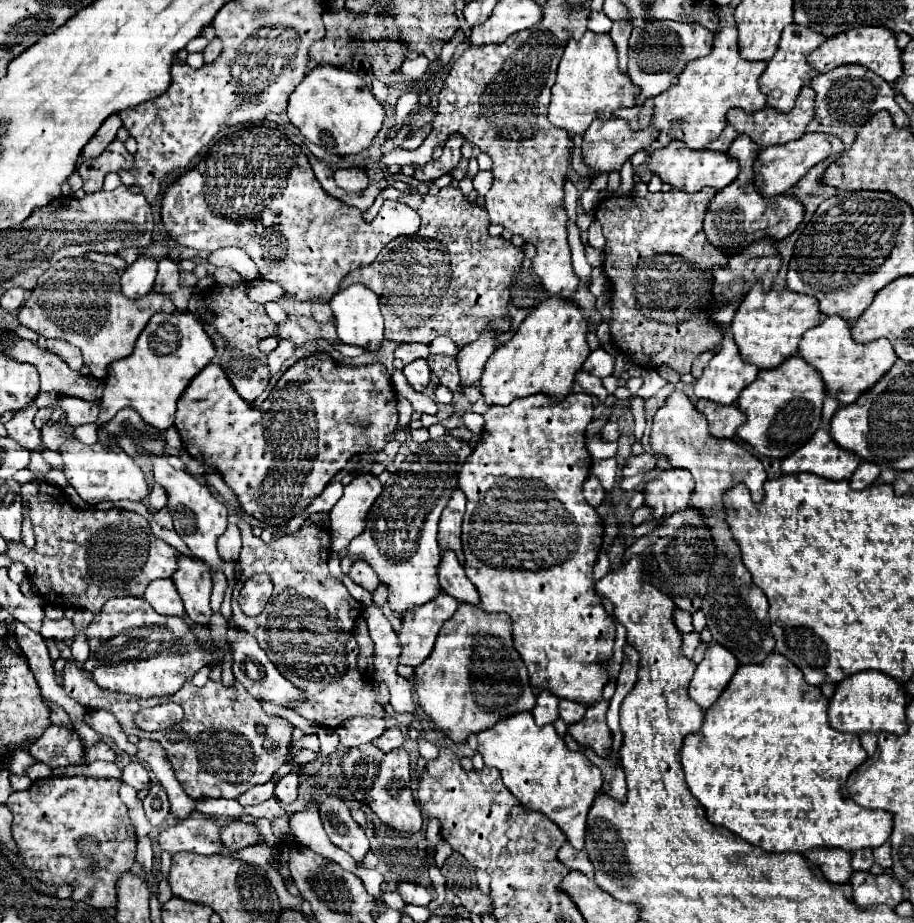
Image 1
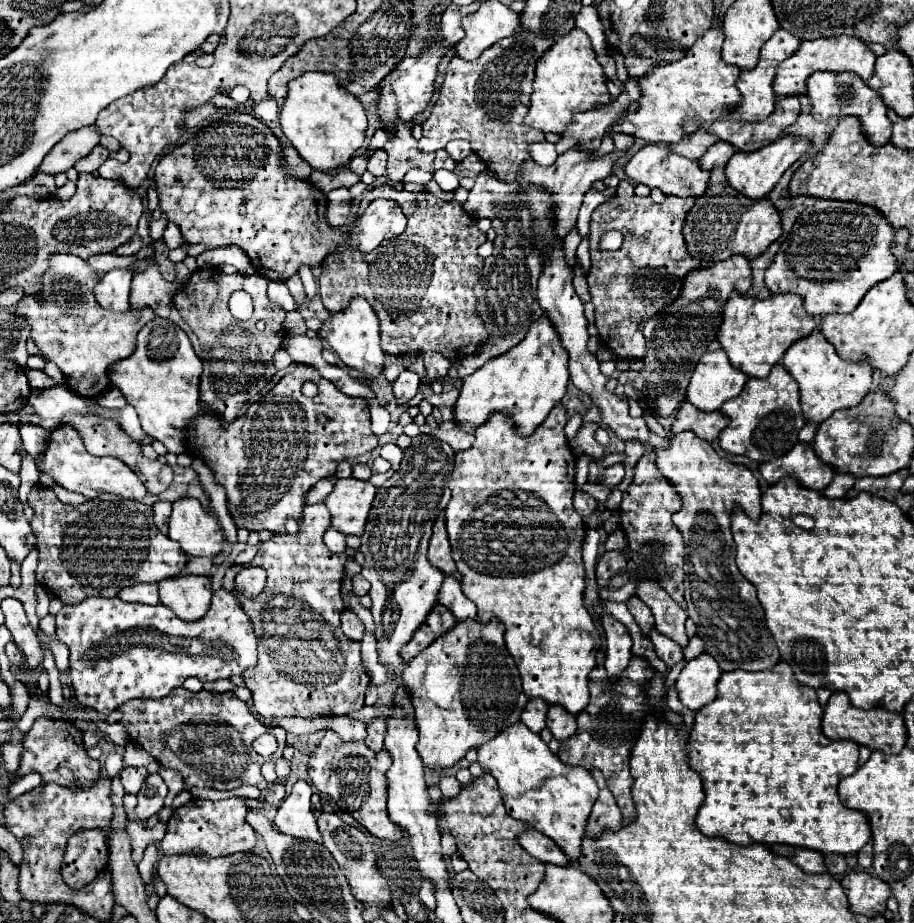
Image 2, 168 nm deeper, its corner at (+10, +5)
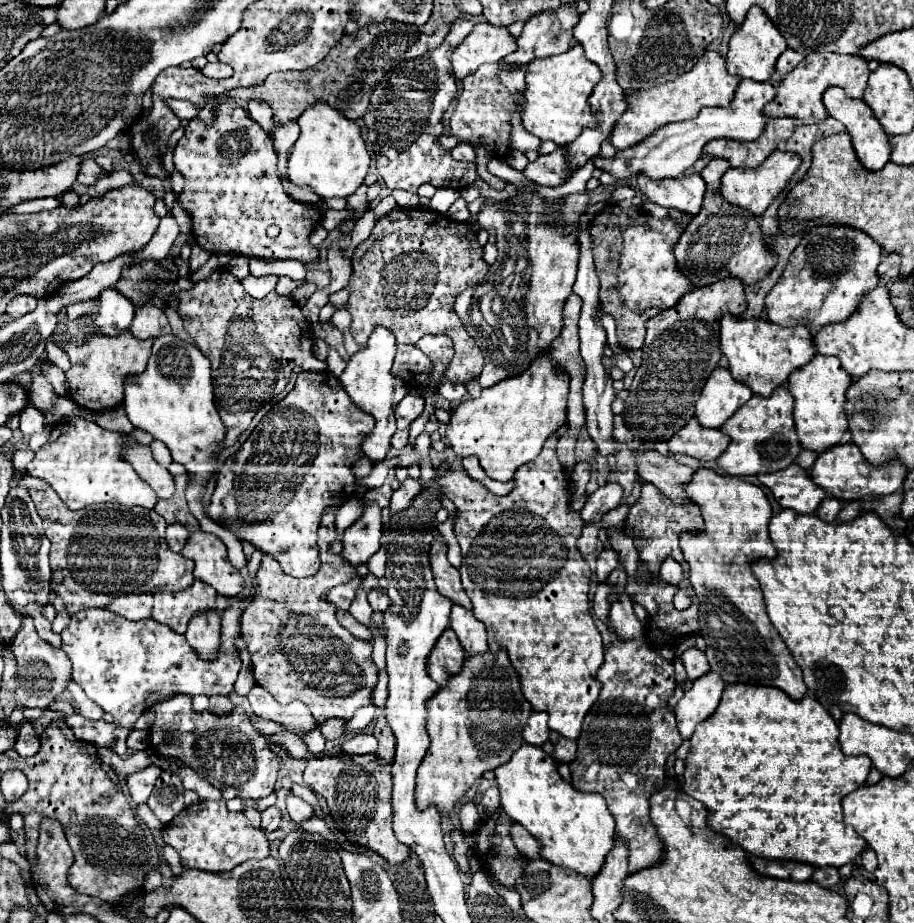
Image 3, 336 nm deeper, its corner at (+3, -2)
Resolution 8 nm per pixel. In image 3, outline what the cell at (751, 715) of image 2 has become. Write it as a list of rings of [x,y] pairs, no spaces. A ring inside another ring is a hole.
[[[727,685],[721,697],[721,703],[717,707],[717,711],[707,717],[703,723],[699,723],[699,727],[695,729],[695,739],[691,735],[691,751],[685,759],[685,773],[683,773],[683,791],[687,791],[687,795],[691,795],[693,799],[701,801],[709,815],[707,815],[707,827],[719,835],[723,835],[725,839],[729,839],[731,845],[741,847],[745,853],[755,855],[755,857],[763,857],[763,859],[791,859],[791,861],[801,861],[801,863],[811,863],[815,867],[841,867],[845,863],[855,861],[863,849],[867,847],[865,839],[849,825],[845,825],[843,821],[843,809],[841,809],[841,799],[855,791],[857,787],[863,785],[863,781],[867,779],[867,773],[871,769],[871,759],[867,759],[867,755],[857,755],[857,757],[845,757],[839,751],[839,743],[837,743],[837,735],[839,735],[839,727],[837,721],[831,717],[831,713],[813,697],[805,695],[803,699],[795,701],[791,699],[785,691],[777,689],[777,687],[767,687],[767,685]]]

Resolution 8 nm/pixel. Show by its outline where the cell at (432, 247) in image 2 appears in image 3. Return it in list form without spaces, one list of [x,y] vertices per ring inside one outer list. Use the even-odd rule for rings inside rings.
[[[397,205],[391,213],[377,219],[371,235],[361,245],[355,247],[351,263],[353,263],[353,273],[347,283],[351,291],[347,309],[351,313],[349,331],[357,341],[357,345],[361,347],[367,345],[371,327],[375,325],[391,329],[393,335],[397,337],[397,355],[393,361],[393,373],[399,375],[409,387],[421,387],[425,383],[425,377],[431,373],[431,361],[417,347],[417,341],[427,333],[441,333],[455,343],[455,355],[445,371],[445,381],[465,383],[473,377],[479,377],[485,365],[483,351],[463,327],[453,305],[459,293],[463,293],[467,287],[475,287],[477,283],[481,283],[483,275],[487,275],[489,271],[489,265],[483,259],[483,245],[477,241],[477,235],[465,223],[453,223],[431,209],[419,209],[419,207],[403,209]]]

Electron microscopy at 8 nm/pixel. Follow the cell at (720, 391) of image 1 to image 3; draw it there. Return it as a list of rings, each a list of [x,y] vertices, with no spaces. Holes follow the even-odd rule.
[[[717,367],[701,391],[695,405],[695,417],[703,427],[719,429],[751,397],[753,393],[747,385],[735,381],[729,369]]]

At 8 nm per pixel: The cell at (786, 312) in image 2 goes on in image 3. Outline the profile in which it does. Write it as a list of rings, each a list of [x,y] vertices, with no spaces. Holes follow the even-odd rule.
[[[723,315],[721,337],[723,337],[721,351],[729,359],[731,375],[743,385],[747,385],[755,395],[763,395],[763,397],[769,397],[773,389],[779,387],[789,377],[791,371],[809,363],[809,359],[815,355],[813,335],[805,325],[783,327],[761,317],[741,319],[735,315]]]

